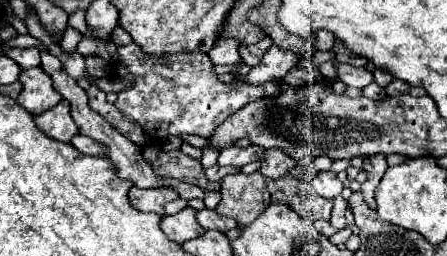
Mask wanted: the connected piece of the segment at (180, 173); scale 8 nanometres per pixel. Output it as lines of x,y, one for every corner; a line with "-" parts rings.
181,150
163,152
163,156
159,156
159,162
153,164
155,172
157,172
157,168
159,168
159,176
163,176
163,178
175,178
175,180
181,180
187,184
195,184
203,190
221,192
221,184
209,182
203,166
199,162
195,162
193,158
185,156

